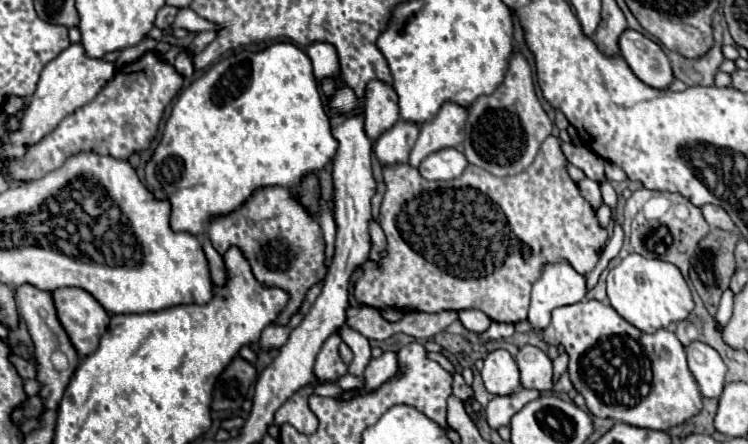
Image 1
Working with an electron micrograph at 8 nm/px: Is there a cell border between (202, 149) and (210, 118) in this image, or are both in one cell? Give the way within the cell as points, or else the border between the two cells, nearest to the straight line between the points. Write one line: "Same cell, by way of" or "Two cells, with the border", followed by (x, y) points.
Same cell, by way of (204, 140), (198, 118)

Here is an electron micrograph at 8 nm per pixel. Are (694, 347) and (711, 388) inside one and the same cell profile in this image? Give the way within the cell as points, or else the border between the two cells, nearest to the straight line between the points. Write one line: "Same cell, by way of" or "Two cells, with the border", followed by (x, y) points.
Same cell, by way of (693, 364)

